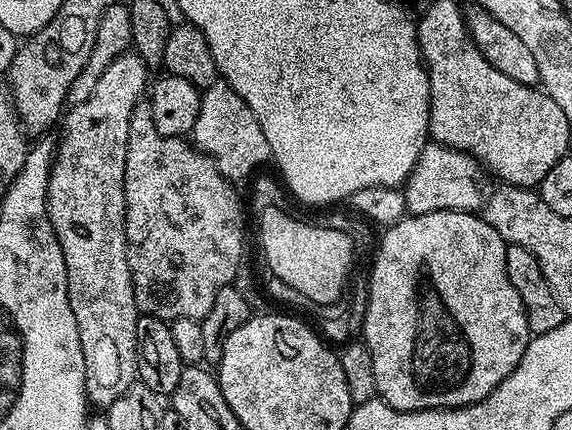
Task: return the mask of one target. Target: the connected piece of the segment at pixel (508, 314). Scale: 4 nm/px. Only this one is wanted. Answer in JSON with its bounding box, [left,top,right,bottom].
[363,210,531,410]

